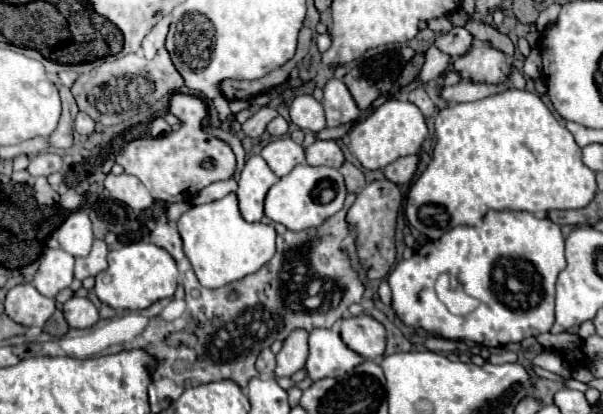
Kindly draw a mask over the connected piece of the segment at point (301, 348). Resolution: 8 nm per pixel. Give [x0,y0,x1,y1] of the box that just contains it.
[275,329,309,377]

